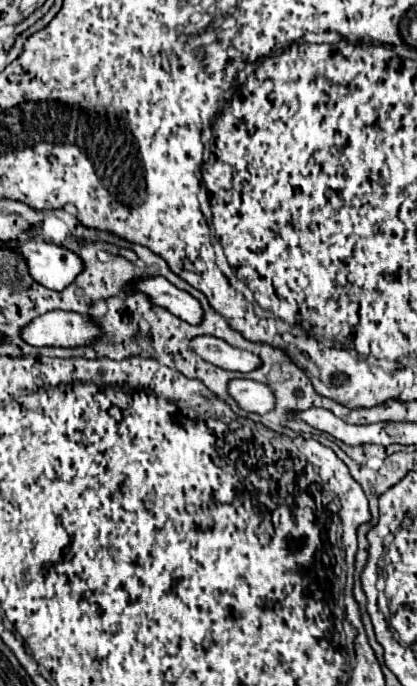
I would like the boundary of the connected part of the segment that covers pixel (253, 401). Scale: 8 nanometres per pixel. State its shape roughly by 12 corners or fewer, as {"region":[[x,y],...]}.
{"region":[[232,380],[230,394],[246,410],[268,414],[276,406],[268,384]]}

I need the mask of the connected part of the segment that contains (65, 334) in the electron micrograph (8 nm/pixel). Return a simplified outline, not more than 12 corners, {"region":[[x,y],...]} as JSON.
{"region":[[52,310],[20,330],[30,346],[78,346],[98,338],[86,316]]}

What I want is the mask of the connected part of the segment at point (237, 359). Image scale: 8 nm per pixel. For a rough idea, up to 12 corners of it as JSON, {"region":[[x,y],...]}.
{"region":[[198,336],[192,348],[218,368],[252,372],[260,356],[214,336]]}

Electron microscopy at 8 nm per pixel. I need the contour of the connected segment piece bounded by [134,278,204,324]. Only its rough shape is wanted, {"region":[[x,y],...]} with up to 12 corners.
{"region":[[142,278],[134,290],[174,312],[200,324],[204,310],[188,292],[166,278]]}

